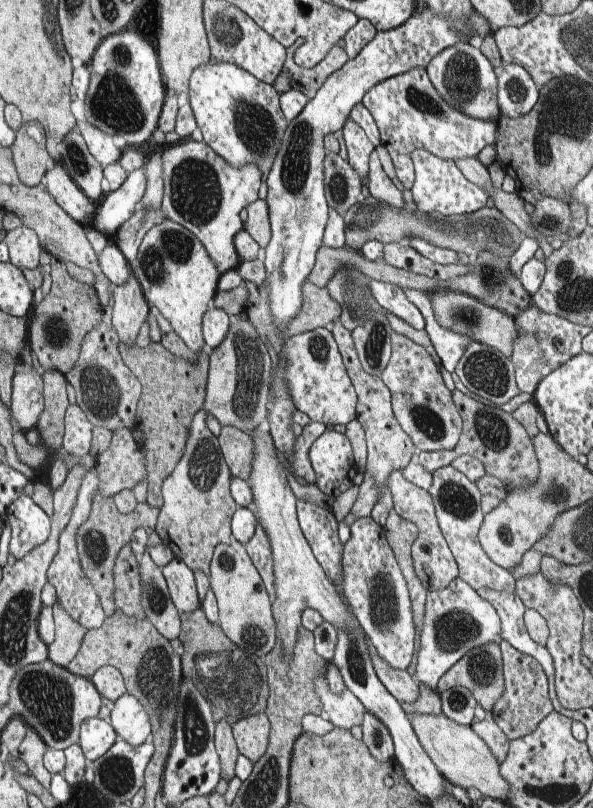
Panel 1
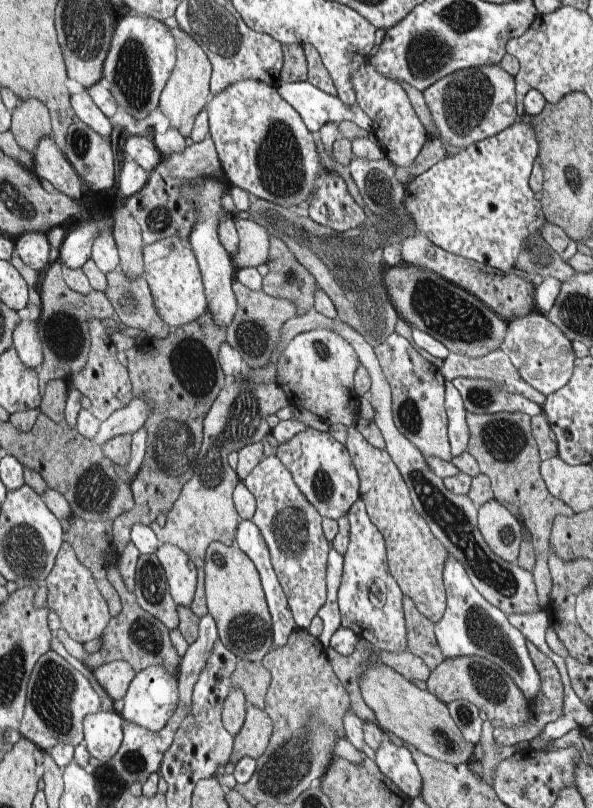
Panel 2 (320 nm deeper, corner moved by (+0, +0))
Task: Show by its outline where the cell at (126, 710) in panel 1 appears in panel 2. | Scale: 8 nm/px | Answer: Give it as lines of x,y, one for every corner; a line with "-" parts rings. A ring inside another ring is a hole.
152,665
137,672
123,698
124,708
121,715
124,720
143,726
152,732
160,732
171,720
180,704
179,676
179,672
171,673
166,667
160,665

